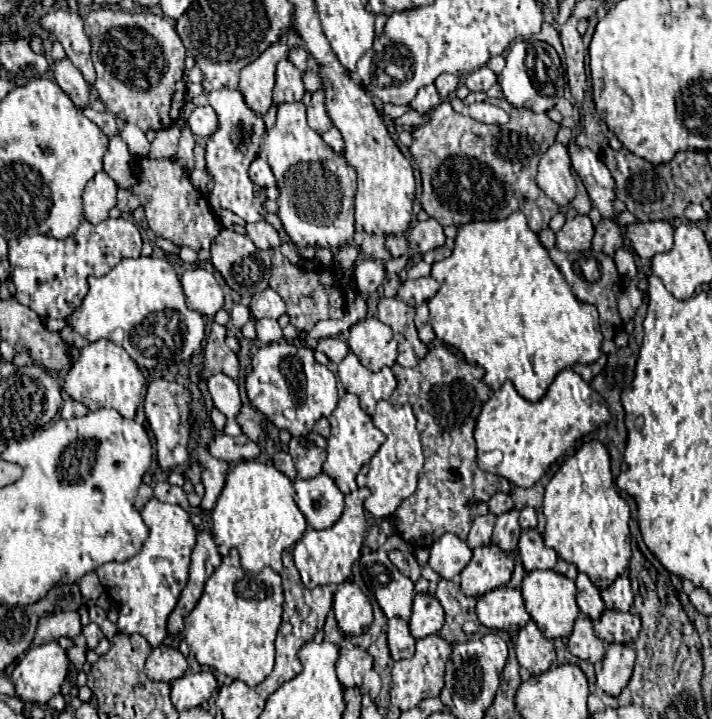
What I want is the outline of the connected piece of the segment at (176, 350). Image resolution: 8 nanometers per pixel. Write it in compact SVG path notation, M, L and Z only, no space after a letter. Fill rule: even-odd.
M158 257L122 259L108 275L88 277L88 285L90 291L86 293L82 305L74 311L70 319L72 329L82 337L86 337L88 341L112 339L114 343L122 345L142 369L168 367L172 363L180 363L184 359L190 359L190 355L200 347L204 339L204 319L200 313L190 311L186 307L180 279L174 267L166 259L158 259ZM180 323L186 327L184 335ZM140 325L142 325L142 333L136 335ZM136 337L142 339L138 341L140 345L150 345L148 353L136 349L134 343Z

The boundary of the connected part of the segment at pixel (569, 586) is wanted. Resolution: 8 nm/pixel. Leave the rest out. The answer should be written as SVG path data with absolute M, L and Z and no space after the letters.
M530 571L522 581L522 597L526 603L526 611L532 621L540 627L542 635L548 639L564 639L572 633L572 625L580 615L576 605L576 585L568 577L556 571Z

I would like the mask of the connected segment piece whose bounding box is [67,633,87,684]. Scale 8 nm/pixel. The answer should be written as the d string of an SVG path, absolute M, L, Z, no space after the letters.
M82 633L74 637L73 647L70 648L68 652L68 658L70 662L74 665L75 673L72 683L76 683L76 677L78 673L82 670L83 664L86 662L86 651L87 644L86 639Z

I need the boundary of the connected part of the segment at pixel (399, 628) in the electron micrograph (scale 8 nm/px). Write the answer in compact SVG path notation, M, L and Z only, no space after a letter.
M394 617L388 621L388 629L386 629L386 635L388 635L388 649L390 649L390 655L394 661L400 661L400 659L408 659L414 655L414 637L410 635L410 629L408 629L408 623L400 617Z

